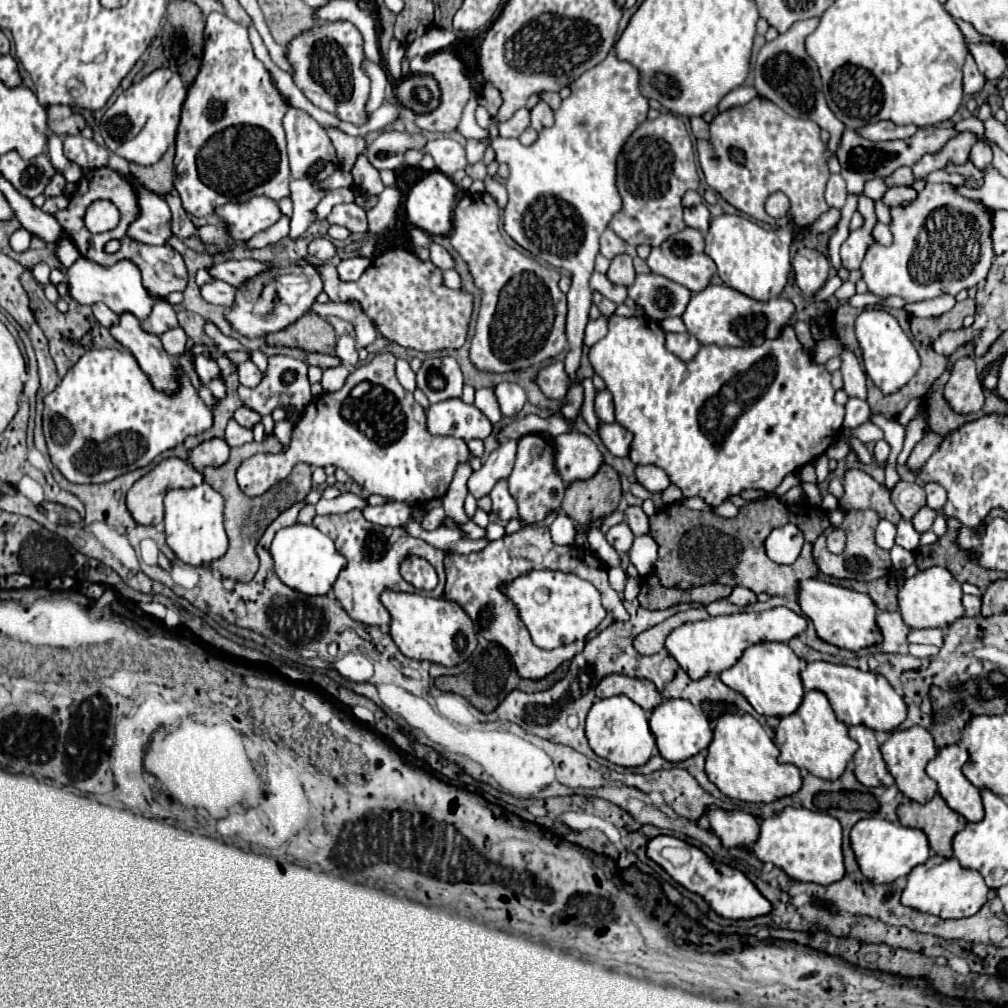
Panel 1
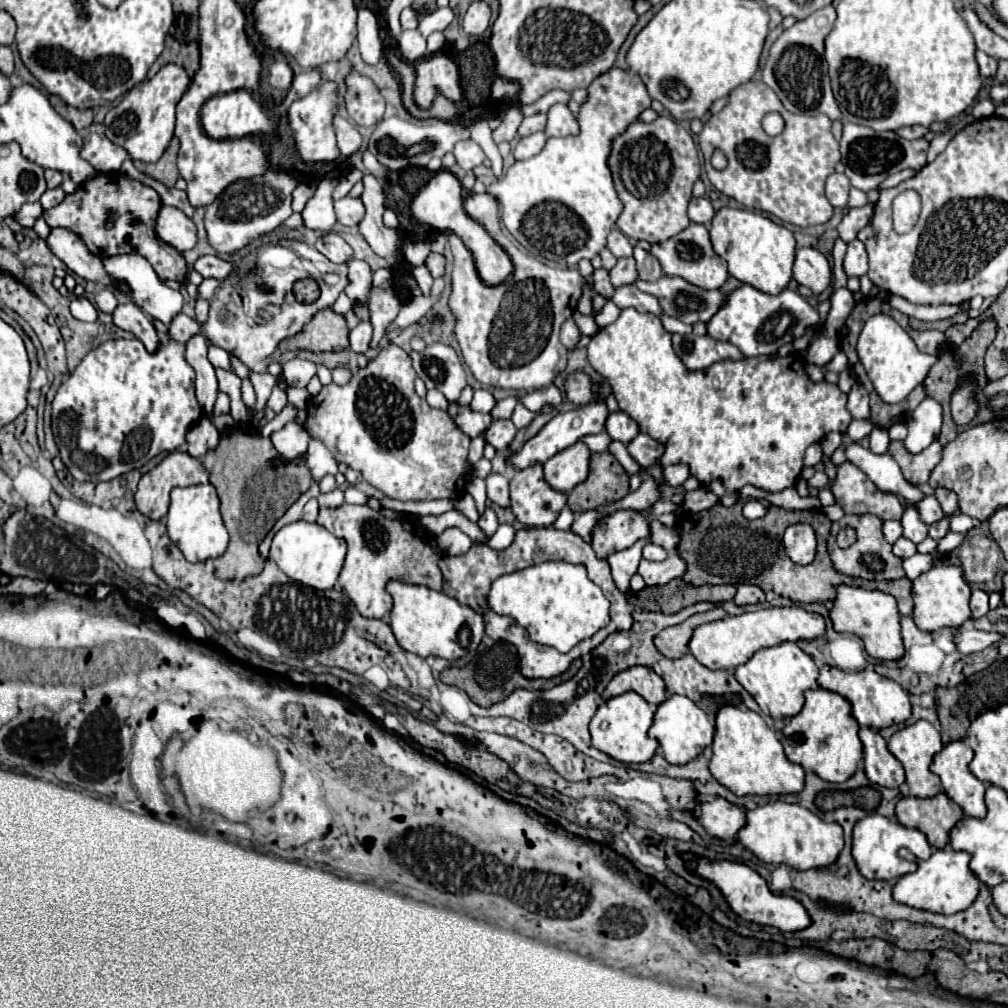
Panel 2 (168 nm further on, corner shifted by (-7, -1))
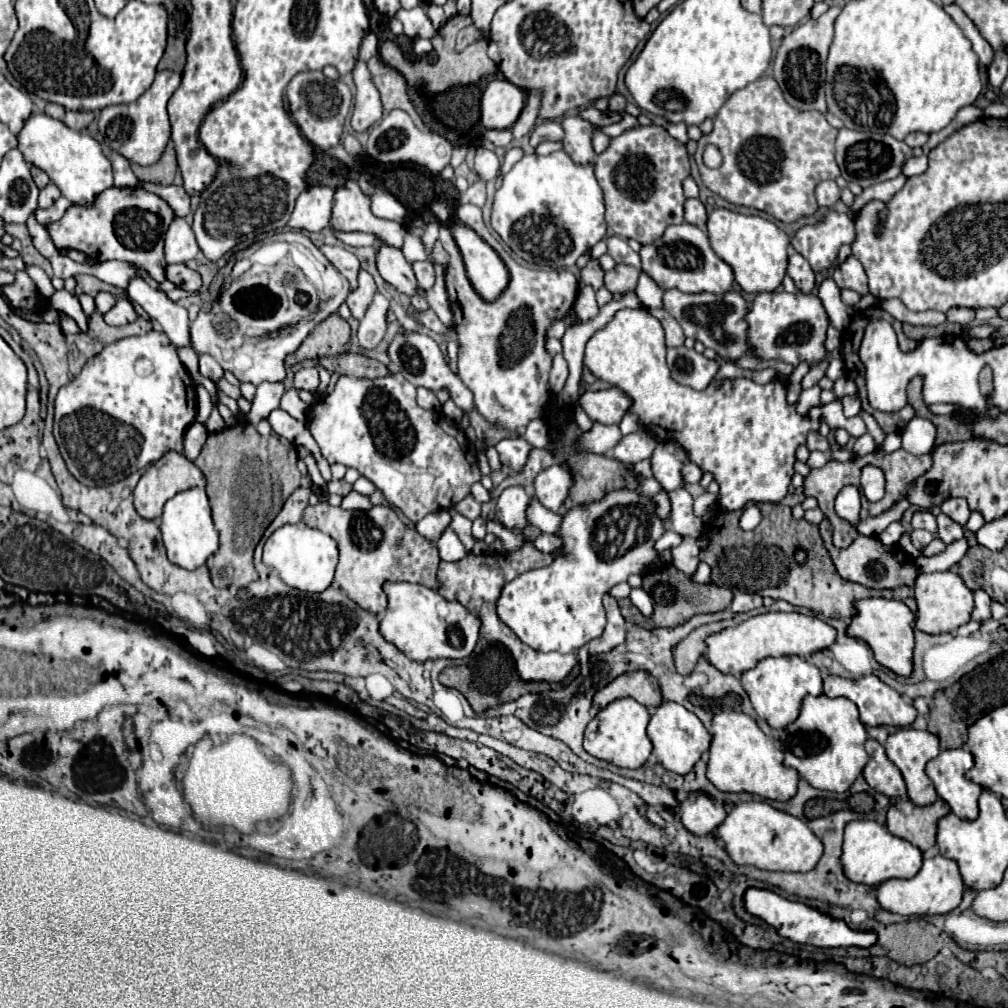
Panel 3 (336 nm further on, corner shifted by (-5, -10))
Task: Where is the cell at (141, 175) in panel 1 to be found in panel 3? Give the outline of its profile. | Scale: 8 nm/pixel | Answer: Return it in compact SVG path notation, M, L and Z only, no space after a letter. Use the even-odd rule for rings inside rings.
M168 142L162 158L152 164L152 166L140 166L140 164L132 164L132 172L136 174L138 180L142 182L156 182L156 184L172 184L174 182L174 174L176 174L176 152L172 142Z

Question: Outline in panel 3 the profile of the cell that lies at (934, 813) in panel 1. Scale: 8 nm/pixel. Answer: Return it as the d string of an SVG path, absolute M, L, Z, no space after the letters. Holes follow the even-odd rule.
M938 798L934 804L918 806L912 800L900 800L888 808L886 828L890 834L908 840L920 852L936 844L936 824L950 812L950 806Z

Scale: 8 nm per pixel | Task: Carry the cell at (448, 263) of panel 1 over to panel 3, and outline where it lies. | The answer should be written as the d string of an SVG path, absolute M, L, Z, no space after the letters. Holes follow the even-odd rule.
M414 262L412 268L414 268L414 274L416 274L418 286L422 290L430 290L434 286L434 266L430 262Z

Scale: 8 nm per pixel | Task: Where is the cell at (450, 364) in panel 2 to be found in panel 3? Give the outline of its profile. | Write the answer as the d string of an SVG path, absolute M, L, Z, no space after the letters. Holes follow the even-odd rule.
M408 330L406 332L398 332L392 338L392 342L388 344L388 356L390 356L390 370L392 372L400 372L410 384L430 388L434 392L438 392L440 388L448 388L450 390L450 398L456 402L458 408L462 408L464 412L472 412L474 410L472 392L462 384L462 380L456 374L452 374L444 354L440 352L438 344L428 334L408 332Z

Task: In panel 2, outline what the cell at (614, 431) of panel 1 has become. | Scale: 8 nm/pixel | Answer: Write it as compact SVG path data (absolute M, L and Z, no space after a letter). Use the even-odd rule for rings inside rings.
M638 433L638 435L626 445L626 449L628 449L630 457L632 457L638 465L642 465L642 467L656 463L656 459L658 459L658 457L662 455L662 451L664 451L664 447L662 447L658 441L654 441L650 435L644 435L644 433Z

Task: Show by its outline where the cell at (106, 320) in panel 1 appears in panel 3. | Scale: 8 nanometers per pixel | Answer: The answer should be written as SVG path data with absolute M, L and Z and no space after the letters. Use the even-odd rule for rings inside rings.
M100 292L96 298L96 308L98 308L98 312L108 312L112 306L114 306L114 302L116 302L116 296L112 296L110 292Z

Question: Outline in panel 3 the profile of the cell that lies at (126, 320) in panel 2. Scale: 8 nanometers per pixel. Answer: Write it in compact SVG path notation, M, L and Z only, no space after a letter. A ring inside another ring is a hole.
M118 298L116 304L104 314L104 322L110 326L122 326L124 322L134 322L136 320L136 312L130 300L126 298Z

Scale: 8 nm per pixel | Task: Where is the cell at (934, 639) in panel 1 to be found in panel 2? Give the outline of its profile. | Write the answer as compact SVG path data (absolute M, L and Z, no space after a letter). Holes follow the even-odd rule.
M958 625L952 629L954 633L954 643L958 647L960 653L976 653L982 651L986 647L990 647L992 643L996 643L1000 639L998 633L986 633L986 631L978 631L974 627L966 627L966 625Z

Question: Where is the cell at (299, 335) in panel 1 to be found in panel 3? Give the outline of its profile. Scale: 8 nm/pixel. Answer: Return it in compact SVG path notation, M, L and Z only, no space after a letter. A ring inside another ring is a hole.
M338 314L322 320L302 342L302 346L286 358L286 366L294 366L308 358L336 356L350 350L350 326Z

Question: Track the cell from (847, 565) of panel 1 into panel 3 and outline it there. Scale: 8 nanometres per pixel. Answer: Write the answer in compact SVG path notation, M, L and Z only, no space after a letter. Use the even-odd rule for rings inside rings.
M824 518L820 522L820 536L834 560L834 566L838 570L838 574L848 580L848 582L858 582L862 586L868 588L898 588L898 586L914 586L914 580L918 576L916 568L914 568L914 560L898 546L888 548L884 544L880 544L876 538L868 538L868 536L858 536L848 548L836 548L832 544L832 524Z

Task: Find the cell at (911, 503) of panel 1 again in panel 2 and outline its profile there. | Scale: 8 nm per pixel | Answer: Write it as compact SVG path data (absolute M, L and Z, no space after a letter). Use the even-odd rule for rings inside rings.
M928 495L928 497L922 497L918 503L916 503L916 509L918 509L918 515L920 519L926 523L926 525L932 525L936 521L940 521L944 517L944 511L940 509L938 501L934 495Z

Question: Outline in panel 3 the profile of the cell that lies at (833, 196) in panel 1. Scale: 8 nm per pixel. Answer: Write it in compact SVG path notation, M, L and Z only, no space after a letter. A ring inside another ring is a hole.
M824 180L816 186L814 190L816 194L816 200L818 200L818 206L826 206L826 208L832 208L838 200L840 200L840 188L836 186L834 180Z

